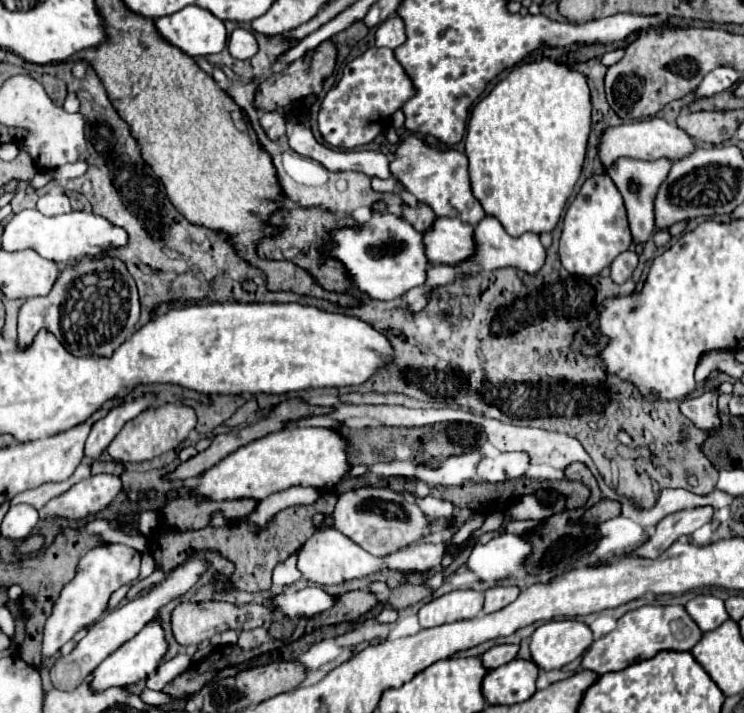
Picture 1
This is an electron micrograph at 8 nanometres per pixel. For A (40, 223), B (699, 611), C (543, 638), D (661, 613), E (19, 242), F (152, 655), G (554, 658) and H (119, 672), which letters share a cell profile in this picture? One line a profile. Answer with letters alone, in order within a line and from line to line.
A E
B
C G
D
F H

